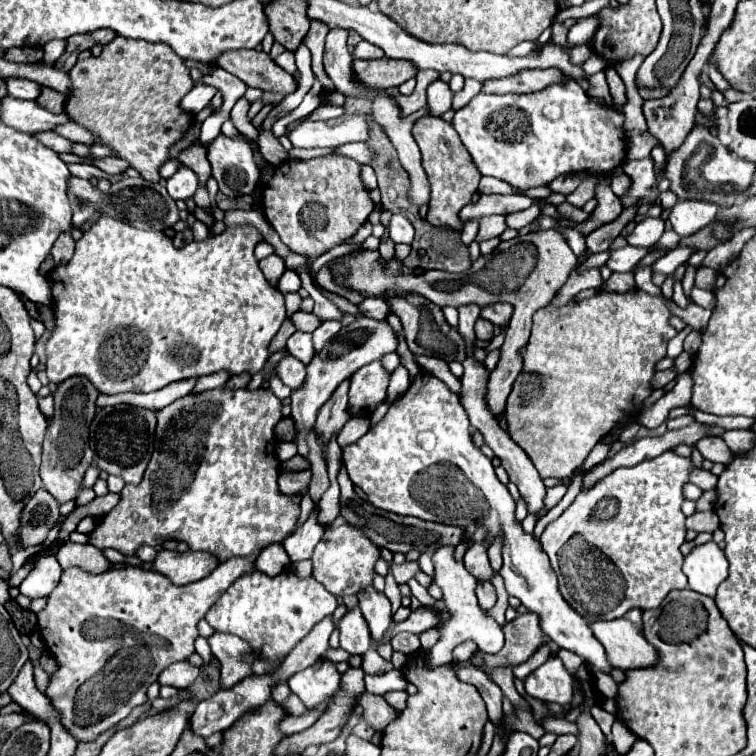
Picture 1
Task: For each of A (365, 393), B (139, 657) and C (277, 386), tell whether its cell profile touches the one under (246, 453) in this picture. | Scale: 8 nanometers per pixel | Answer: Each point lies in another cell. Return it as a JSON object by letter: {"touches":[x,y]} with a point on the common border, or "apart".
{"A":"apart","B":{"touches":[238,556]},"C":{"touches":[274,394]}}

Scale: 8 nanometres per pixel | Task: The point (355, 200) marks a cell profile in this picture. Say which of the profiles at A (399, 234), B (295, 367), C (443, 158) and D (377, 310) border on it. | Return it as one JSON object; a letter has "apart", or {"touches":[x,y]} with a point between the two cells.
{"A":"apart","B":"apart","C":"apart","D":"apart"}

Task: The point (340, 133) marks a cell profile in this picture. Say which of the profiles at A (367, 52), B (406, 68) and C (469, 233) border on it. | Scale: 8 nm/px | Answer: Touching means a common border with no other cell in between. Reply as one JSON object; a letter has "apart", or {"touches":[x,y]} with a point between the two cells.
{"A":"apart","B":"apart","C":"apart"}

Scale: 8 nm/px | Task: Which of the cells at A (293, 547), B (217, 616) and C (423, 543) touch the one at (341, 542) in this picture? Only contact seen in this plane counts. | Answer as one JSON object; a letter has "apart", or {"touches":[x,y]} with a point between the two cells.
{"A":{"touches":[319,540]},"B":{"touches":[323,585]},"C":{"touches":[361,530]}}

